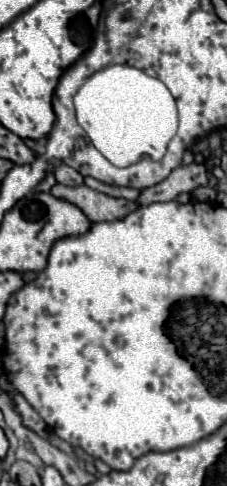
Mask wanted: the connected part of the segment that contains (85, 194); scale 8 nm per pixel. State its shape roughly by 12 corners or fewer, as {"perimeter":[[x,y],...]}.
{"perimeter":[[55,184],[51,194],[81,208],[91,222],[119,220],[137,202],[89,186]]}

